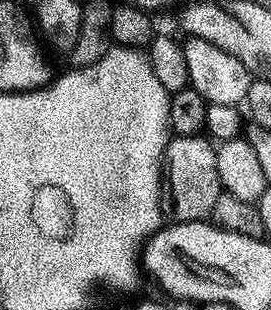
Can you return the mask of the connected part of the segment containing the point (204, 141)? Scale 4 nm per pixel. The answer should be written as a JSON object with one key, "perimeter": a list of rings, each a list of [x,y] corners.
{"perimeter":[[[203,134],[168,139],[161,169],[161,204],[172,221],[210,221],[213,205],[223,192],[221,178],[217,178],[215,149],[216,145]]]}

